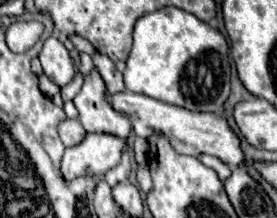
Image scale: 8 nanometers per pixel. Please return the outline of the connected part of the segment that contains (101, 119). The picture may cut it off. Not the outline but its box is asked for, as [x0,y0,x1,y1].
[74,69,130,139]

